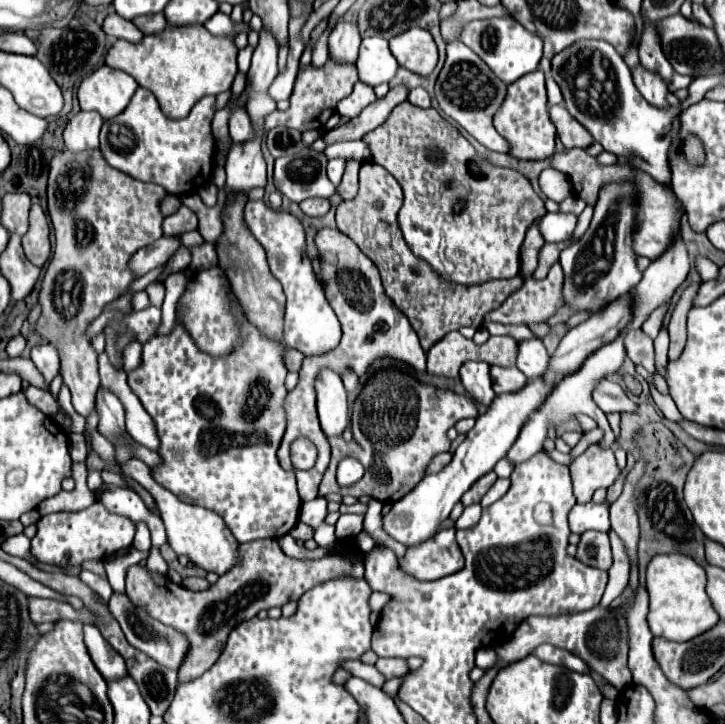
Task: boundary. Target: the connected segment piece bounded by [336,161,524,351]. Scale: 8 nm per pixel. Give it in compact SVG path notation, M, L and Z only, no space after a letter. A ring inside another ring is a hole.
M366 161L360 167L360 191L354 199L342 201L336 211L338 229L348 235L360 251L372 259L382 275L382 283L386 295L394 301L394 305L408 317L410 325L416 329L422 349L428 351L434 343L438 343L448 331L460 327L482 327L484 317L500 307L514 291L522 287L520 277L498 279L482 283L480 287L440 287L436 283L436 275L429 271L429 265L421 259L416 259L408 247L398 227L398 211L402 207L404 195L398 181L384 171L384 167ZM376 203L380 207L376 207ZM426 319L426 323L424 323Z

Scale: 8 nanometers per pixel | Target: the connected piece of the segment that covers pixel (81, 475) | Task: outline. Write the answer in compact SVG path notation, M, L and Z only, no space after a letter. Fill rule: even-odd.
M74 463L74 491L60 491L50 499L44 499L38 507L40 515L50 515L58 511L82 511L96 503L94 493L86 487L86 463Z

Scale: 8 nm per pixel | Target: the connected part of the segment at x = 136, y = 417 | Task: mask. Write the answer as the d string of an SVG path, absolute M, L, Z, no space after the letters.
M104 353L98 357L98 367L102 383L112 383L112 387L116 387L116 395L124 397L126 423L128 423L128 433L132 435L132 439L136 439L136 443L148 447L150 451L158 453L160 437L156 433L156 425L154 425L152 417L146 413L146 409L142 407L140 399L128 387L126 373L116 375L116 371L112 371L112 367L108 367L108 357Z

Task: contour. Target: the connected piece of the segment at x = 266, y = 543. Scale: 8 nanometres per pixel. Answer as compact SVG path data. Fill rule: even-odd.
M274 539L252 541L252 543L238 547L238 563L228 573L224 573L210 589L198 591L198 593L170 581L168 575L150 571L146 565L132 565L132 567L128 567L128 573L126 573L126 593L136 605L142 605L152 617L174 627L178 633L182 633L188 639L188 651L178 669L178 683L188 683L188 681L200 677L204 671L208 671L214 665L214 661L220 657L220 653L226 645L230 631L236 625L240 625L242 621L256 617L258 611L270 609L270 607L282 607L286 601L296 601L312 585L328 581L336 575L360 575L362 577L365 572L364 562L358 557L356 549L352 549L354 547L356 546L353 541L340 541L340 547L334 551L334 555L326 555L322 559L294 559L294 557L284 555L278 541L274 541Z

